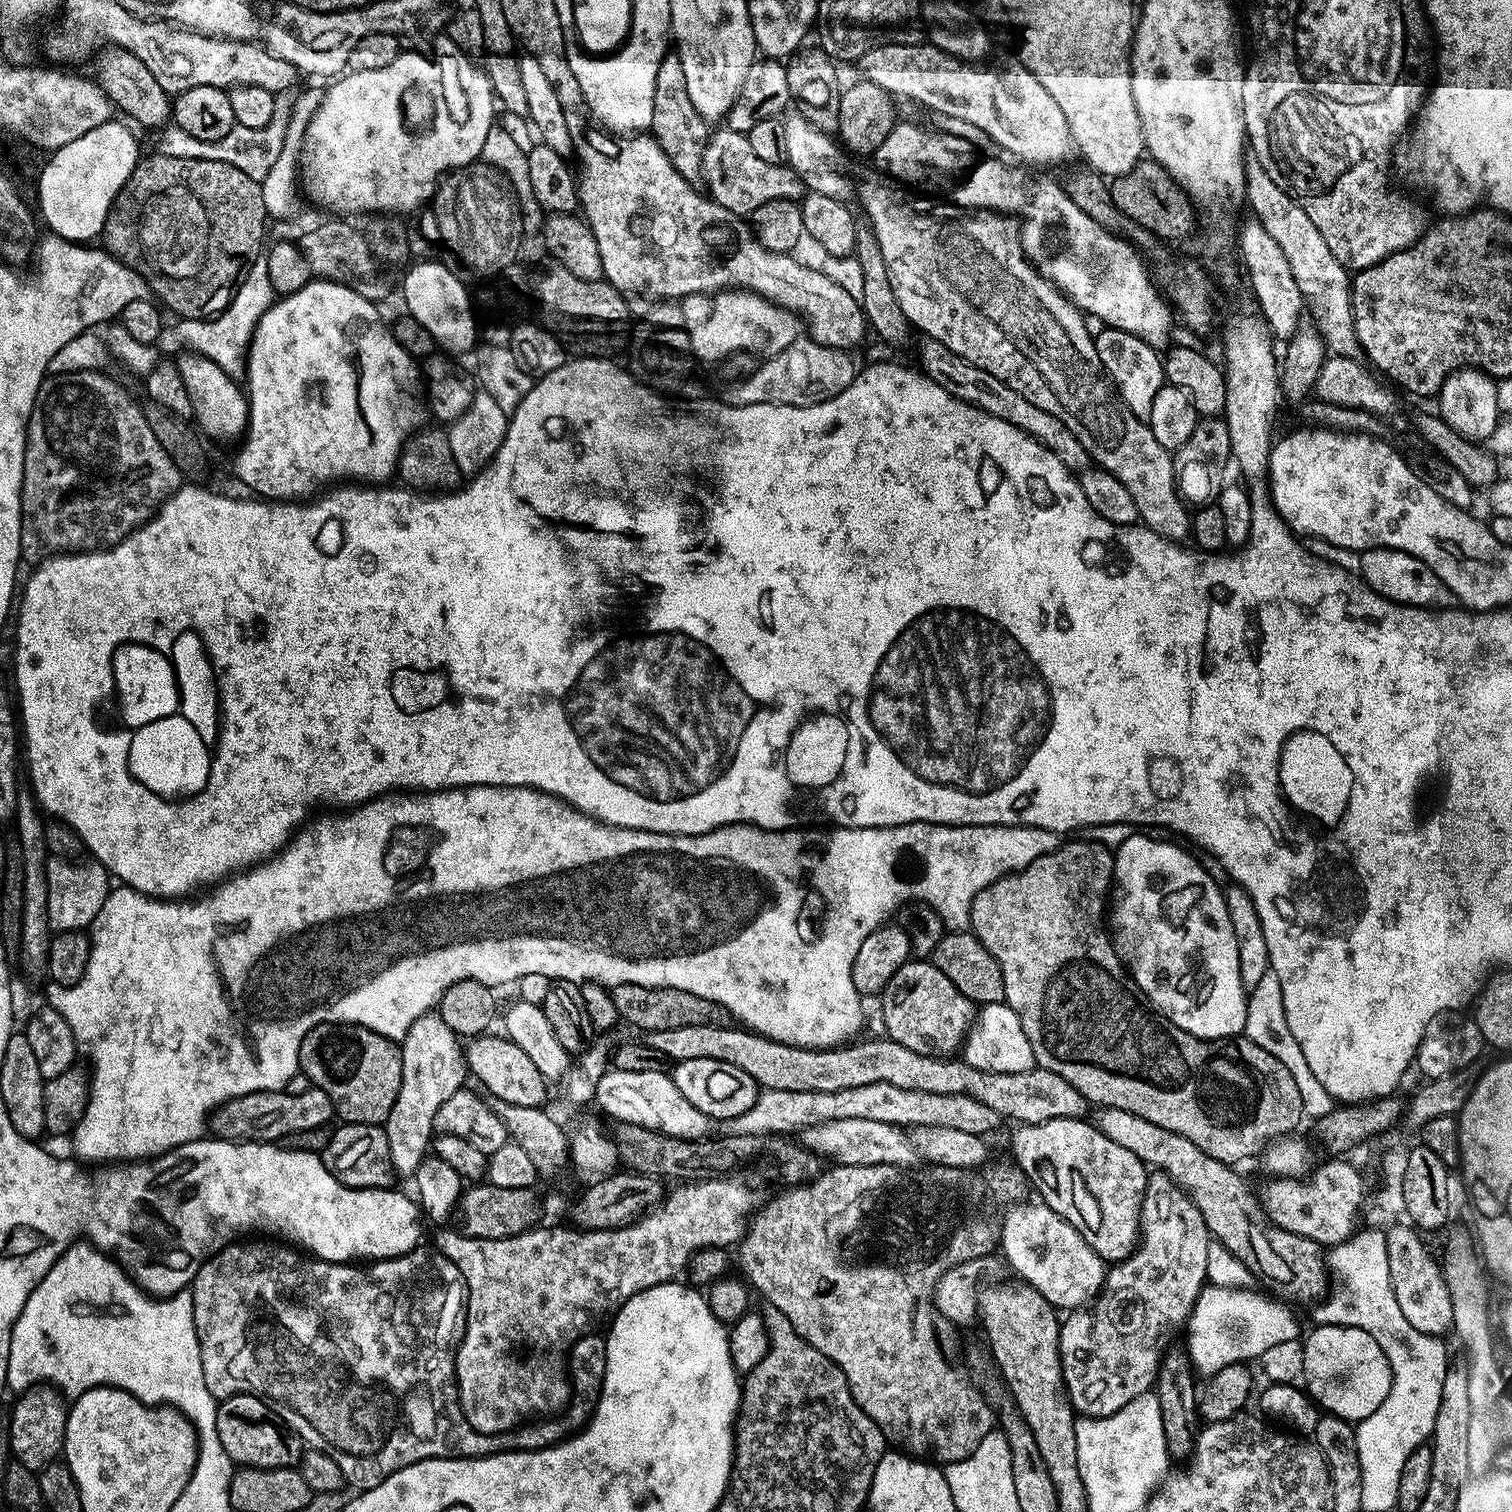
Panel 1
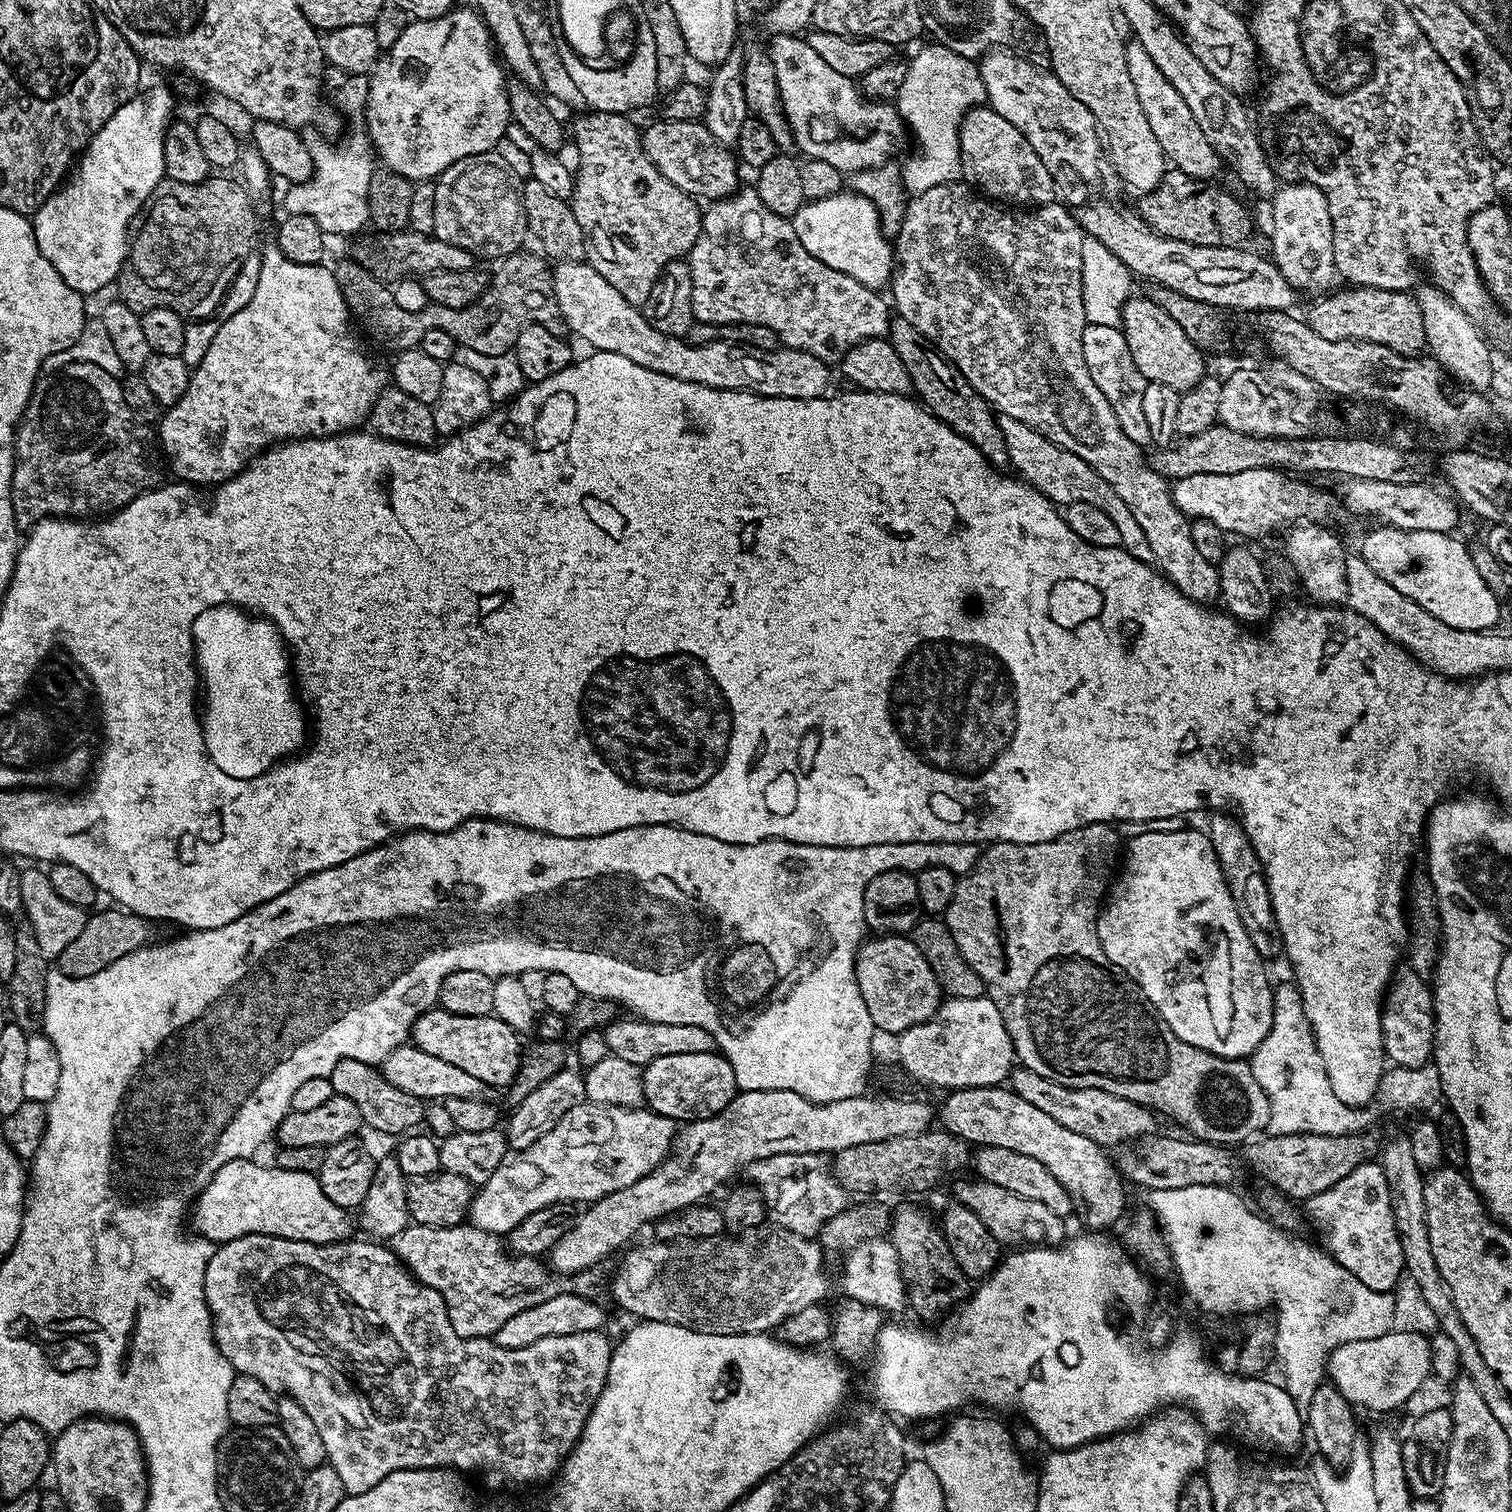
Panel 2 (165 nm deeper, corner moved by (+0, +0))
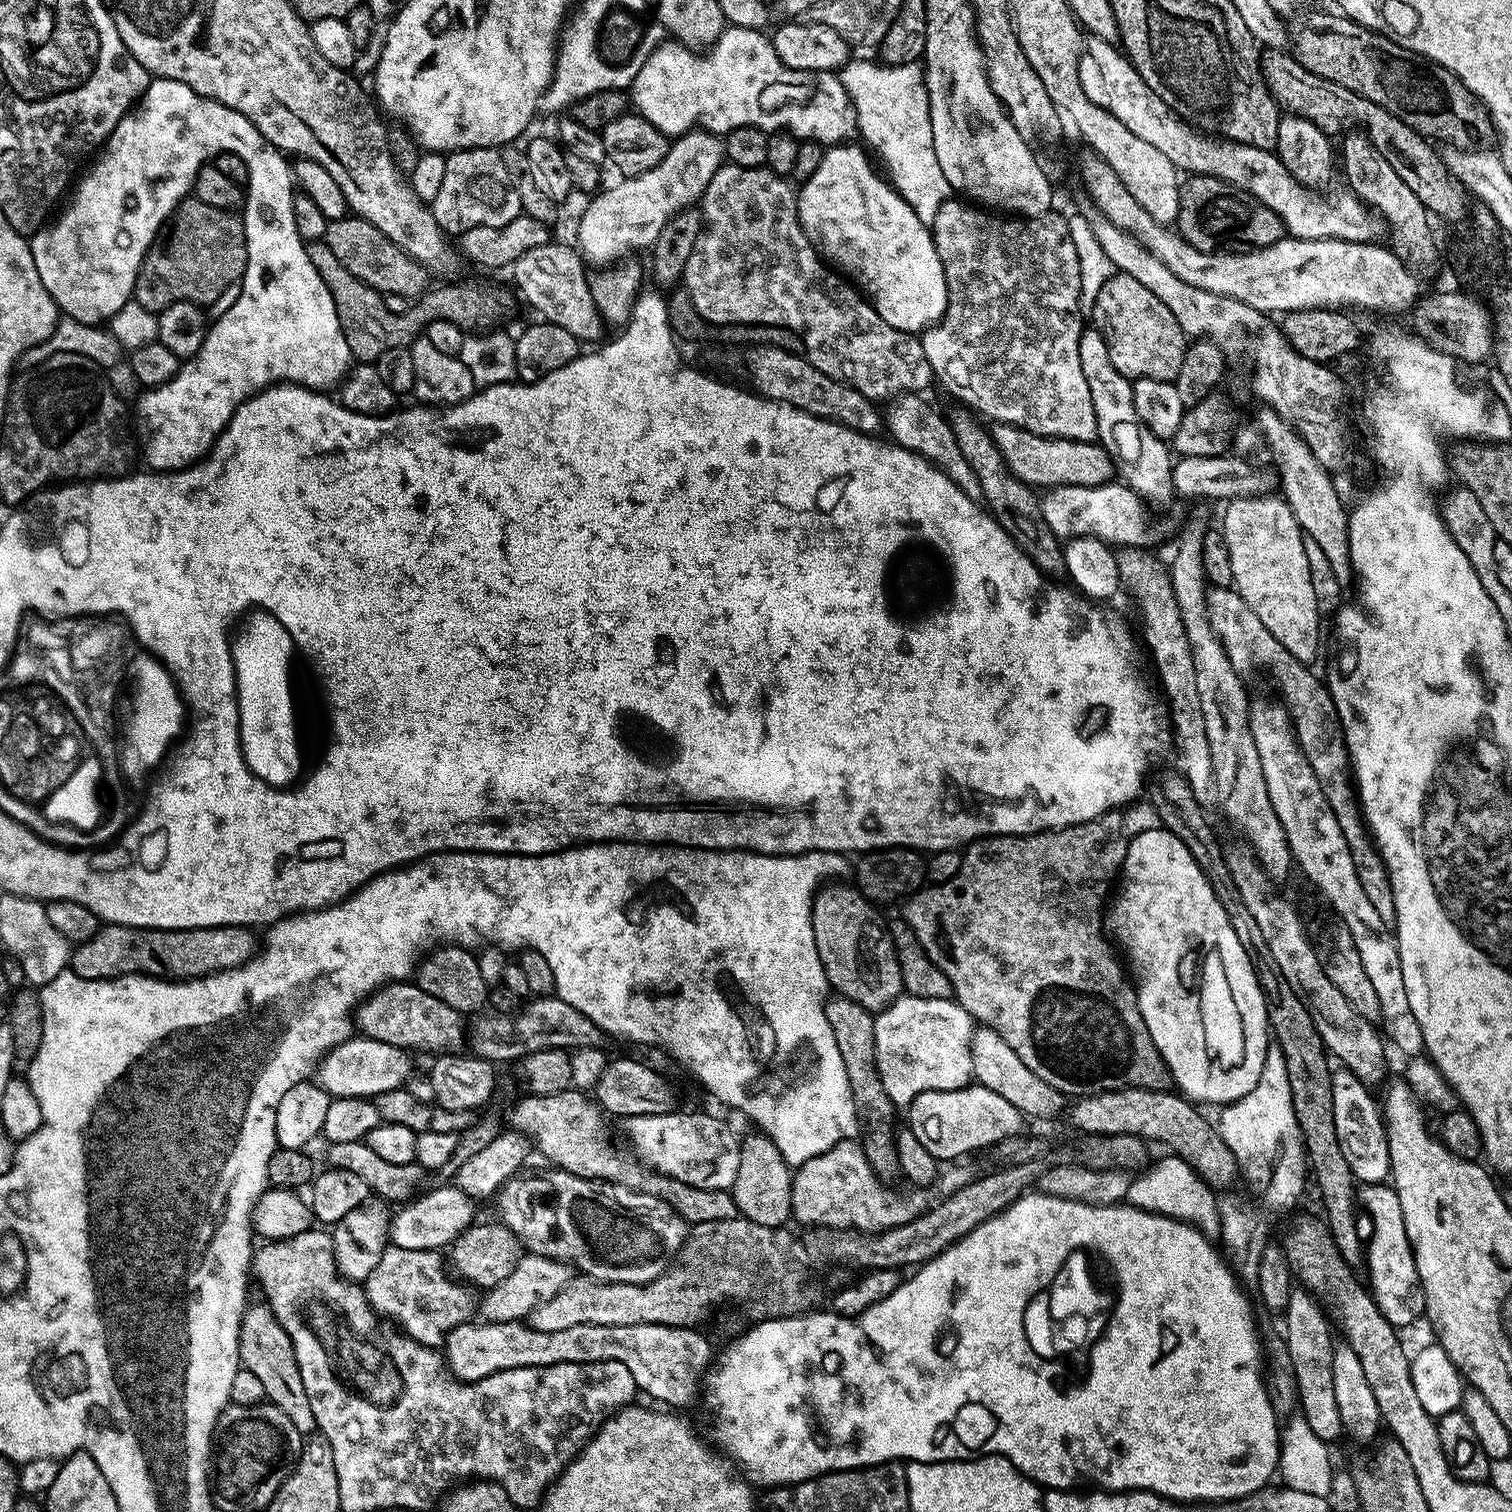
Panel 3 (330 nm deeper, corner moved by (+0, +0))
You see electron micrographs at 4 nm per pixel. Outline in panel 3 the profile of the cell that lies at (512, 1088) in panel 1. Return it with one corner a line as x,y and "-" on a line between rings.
397,982
385,984
383,988
376,989
372,995
360,1002
360,1007
354,1013
354,1024
358,1029
359,1035
368,1037
369,1040
386,1042
395,1048
413,1050
417,1048
420,1052
432,1052
431,1054
452,1054
457,1051
460,1043
465,1043
466,1028
460,1025
462,1013
446,1006
446,1002
438,1002
434,994
426,994
414,982

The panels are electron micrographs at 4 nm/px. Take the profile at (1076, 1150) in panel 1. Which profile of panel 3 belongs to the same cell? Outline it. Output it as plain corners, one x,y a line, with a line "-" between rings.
975,1082
958,1090
930,1090
918,1094
907,1105
906,1112
906,1127
938,1162
959,1161
967,1152
991,1149
1004,1136
1019,1136
1025,1131
1024,1113
1010,1106
1002,1094
994,1094
994,1090
986,1090
986,1086

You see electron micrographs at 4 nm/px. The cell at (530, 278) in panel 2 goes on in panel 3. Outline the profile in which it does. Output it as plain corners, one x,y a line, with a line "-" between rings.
323,242
308,244
310,262
314,262
314,270
322,282
326,282
326,290
330,290
330,298
334,298
334,310
338,314
338,326
342,326
342,338
346,338
346,346
350,346
350,354
356,362
376,362
386,350
407,348
417,336
421,335
424,325
430,322
454,322
454,326
465,330
488,330
508,312
508,296
500,288
492,284
479,284
476,280
468,280
465,284
444,282
441,288
429,287
404,313
395,313
386,308
383,295
376,292
366,282
354,278
338,258
334,258
330,246

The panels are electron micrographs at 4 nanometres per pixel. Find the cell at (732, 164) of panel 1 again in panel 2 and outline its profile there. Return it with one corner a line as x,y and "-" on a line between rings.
657,118
648,129
643,129
642,139
646,158
650,158
650,162
654,162
663,176
670,178
674,186
678,186
689,196
705,196
705,201
715,202
735,195
739,189
737,157
725,145
716,141
703,123

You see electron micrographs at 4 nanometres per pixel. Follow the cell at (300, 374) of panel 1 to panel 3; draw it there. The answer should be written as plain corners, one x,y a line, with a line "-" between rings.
153,79
143,96
140,97
138,104
139,107
135,111
124,116
118,122
118,126
114,126
114,130
102,145
102,151
99,153
99,156
101,155
100,161
89,170
88,177
80,185
78,185
79,183
75,185
75,188
77,187
76,193
73,194
68,209
57,218
56,225
52,229
48,226
41,228
31,237
30,243
34,254
34,266
38,266
38,278
42,278
42,286
46,286
50,298
54,298
57,308
67,319
77,320
83,324
100,324
109,321
133,297
144,255
148,253
153,244
157,243
166,221
175,212
178,205
191,193
193,182
201,168
205,167
206,162
216,159
221,152
233,152
238,154
238,158
242,158
242,162
246,162
248,182
246,185
246,207
243,209
242,219
244,221
244,233
246,234
248,261
243,277
239,281
241,294
234,306
230,307
230,310
226,311
220,320
215,321
209,327
208,336
202,342
198,354
190,360
183,361
178,374
174,374
174,378
170,378
170,382
166,382
161,388
141,391
134,401
134,407
136,407
136,412
134,408
134,432
138,437
138,448
142,453
142,460
148,463
145,465
154,472
179,472
180,469
188,468
207,457
208,453
212,451
212,447
216,445
216,439
224,433
225,426
228,425
230,418
238,410
238,406
246,403
251,396
263,392
266,388
271,388
277,382
299,384
301,388
313,390
332,390
328,389
332,387
335,389
348,375
354,361
350,354
350,346
346,346
346,338
342,338
342,326
338,326
338,314
334,310
334,298
330,298
330,290
326,290
326,282
322,282
318,270
314,270
314,262
310,262
308,244
298,234
298,226
294,226
294,198
297,193
294,191
294,177
289,157
285,153
279,152
269,140
264,140
260,131
245,116
222,106
216,100
207,100
204,96
199,96
194,90
190,90
190,86
186,86
182,82

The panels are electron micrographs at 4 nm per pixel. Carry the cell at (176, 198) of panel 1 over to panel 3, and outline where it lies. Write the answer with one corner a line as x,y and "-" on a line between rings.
185,198
167,221
158,242
144,255
136,279
134,298
142,307
155,314
159,314
166,306
183,300
207,306
212,304
231,283
243,277
247,261
243,219
236,212
218,210
218,206
206,206
206,202
201,200

